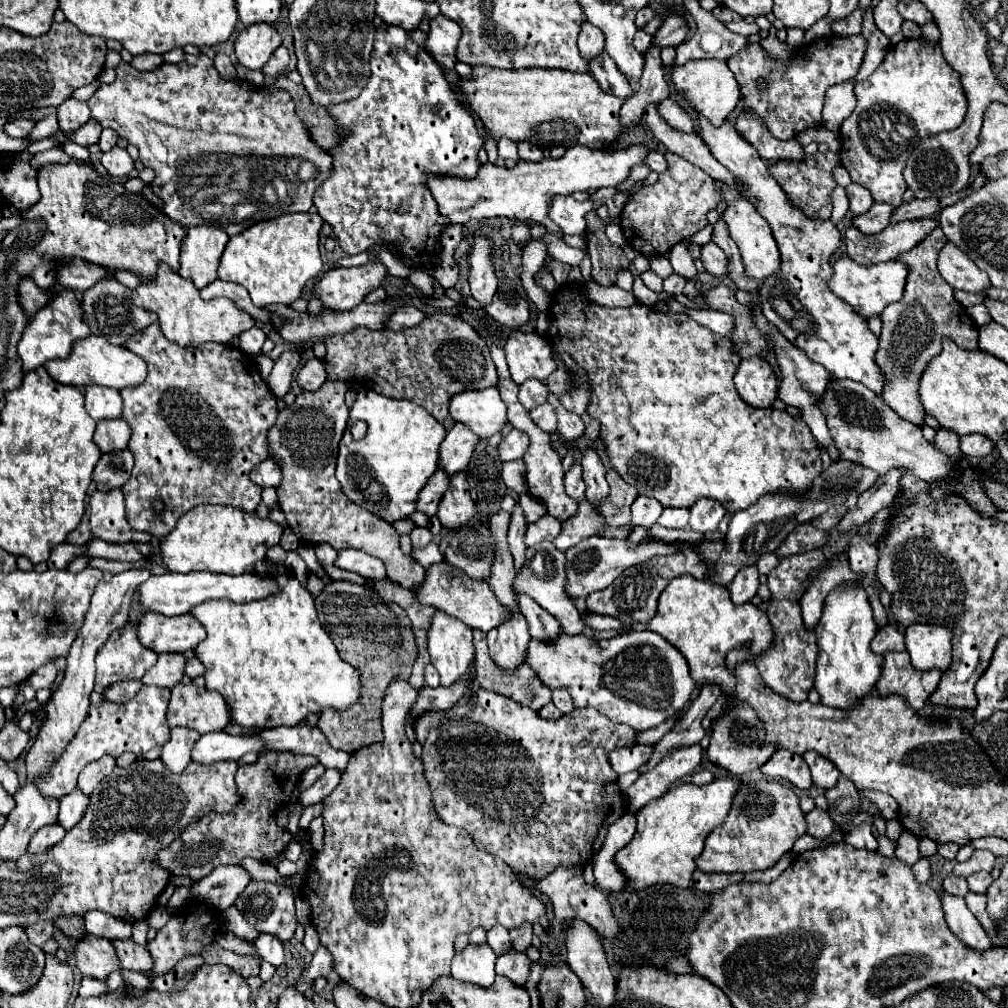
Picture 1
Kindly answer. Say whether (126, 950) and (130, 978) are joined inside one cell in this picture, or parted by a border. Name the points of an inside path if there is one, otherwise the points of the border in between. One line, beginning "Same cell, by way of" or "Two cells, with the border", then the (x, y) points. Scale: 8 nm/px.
Two cells, with the border (122, 970), (144, 973), (145, 975), (148, 975), (151, 979)

